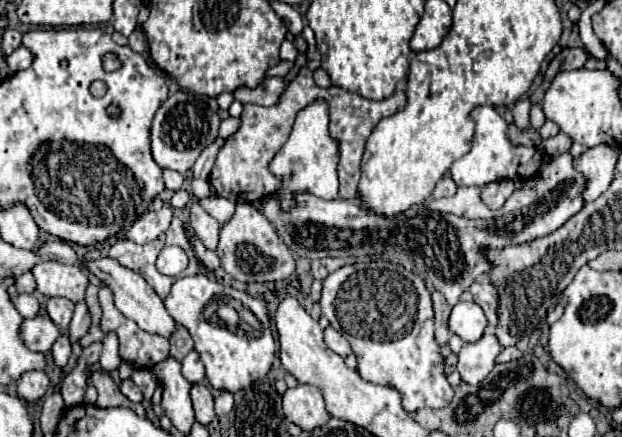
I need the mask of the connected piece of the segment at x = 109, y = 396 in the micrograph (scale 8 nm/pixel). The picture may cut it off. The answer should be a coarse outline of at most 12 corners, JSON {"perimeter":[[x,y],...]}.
{"perimeter":[[90,373],[98,389],[98,407],[130,407],[146,417],[141,403],[128,401],[110,373]]}

